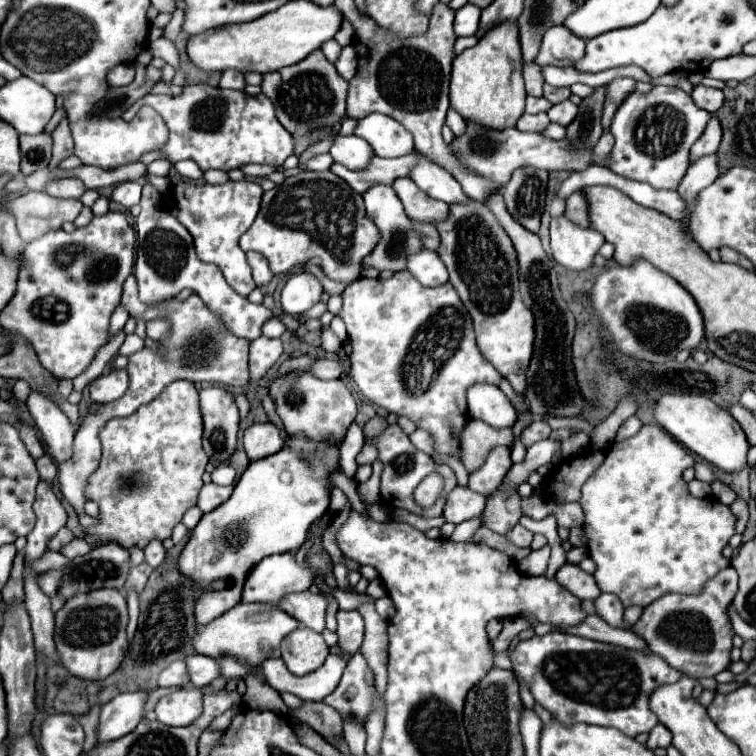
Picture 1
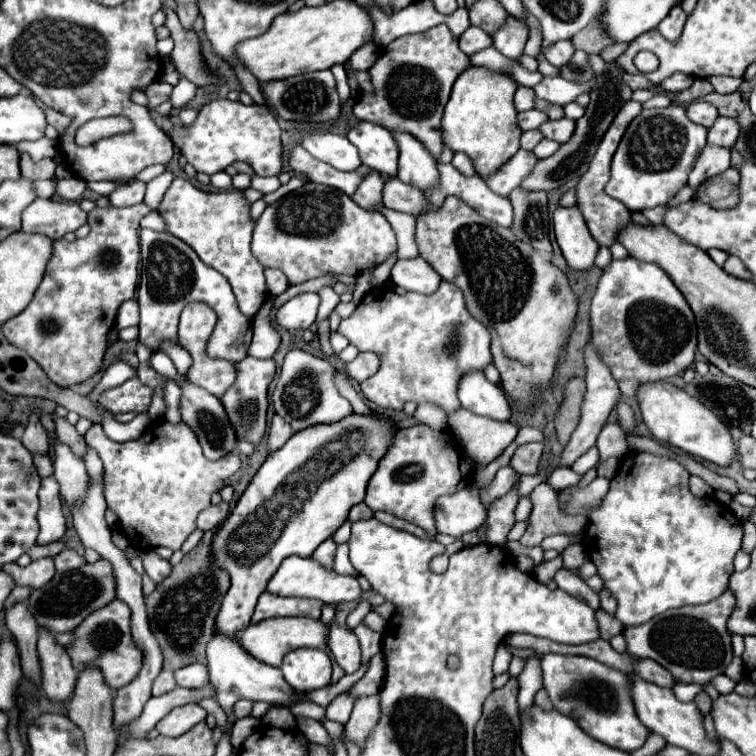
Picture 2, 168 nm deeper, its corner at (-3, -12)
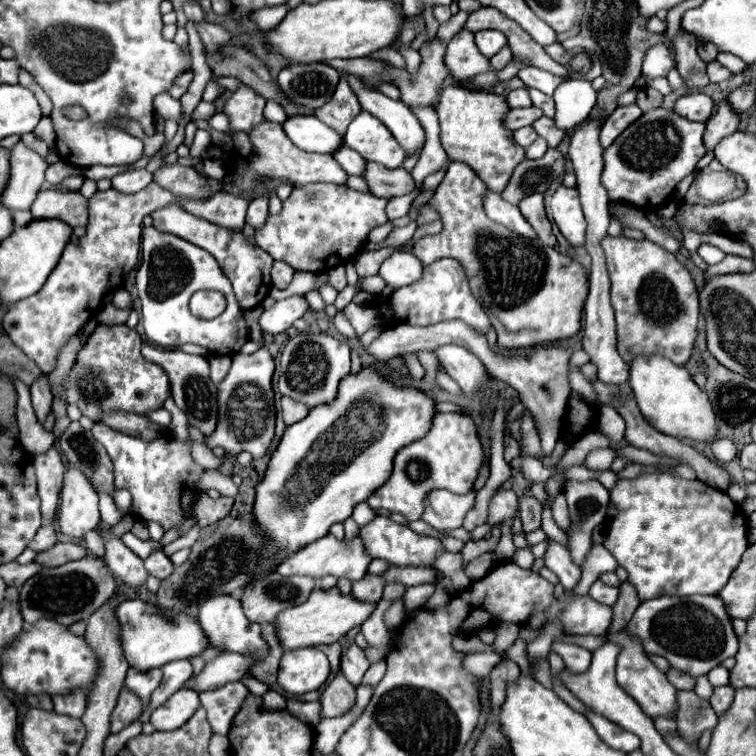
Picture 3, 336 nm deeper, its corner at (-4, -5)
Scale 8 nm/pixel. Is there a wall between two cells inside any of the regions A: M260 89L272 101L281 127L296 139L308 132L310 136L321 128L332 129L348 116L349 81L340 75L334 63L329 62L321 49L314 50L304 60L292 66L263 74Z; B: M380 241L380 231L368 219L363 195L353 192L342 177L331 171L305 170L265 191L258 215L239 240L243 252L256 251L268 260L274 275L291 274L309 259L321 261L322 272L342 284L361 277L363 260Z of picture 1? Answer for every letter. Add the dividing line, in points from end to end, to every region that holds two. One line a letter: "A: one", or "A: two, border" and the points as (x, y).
A: one
B: one

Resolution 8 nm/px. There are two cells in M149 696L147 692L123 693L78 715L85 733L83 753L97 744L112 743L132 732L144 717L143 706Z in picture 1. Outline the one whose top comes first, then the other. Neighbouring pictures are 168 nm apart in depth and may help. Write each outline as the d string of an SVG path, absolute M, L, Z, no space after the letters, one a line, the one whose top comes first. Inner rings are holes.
M147 692L123 693L100 705L97 726L94 730L97 744L112 743L132 732L143 715Z
M95 705L88 709L87 713L84 715L78 715L77 719L79 719L80 724L82 724L82 728L85 733L85 744L83 747L83 753L86 751L90 751L90 749L94 749L97 745L94 736L94 730L97 726L97 717L100 712L100 706Z

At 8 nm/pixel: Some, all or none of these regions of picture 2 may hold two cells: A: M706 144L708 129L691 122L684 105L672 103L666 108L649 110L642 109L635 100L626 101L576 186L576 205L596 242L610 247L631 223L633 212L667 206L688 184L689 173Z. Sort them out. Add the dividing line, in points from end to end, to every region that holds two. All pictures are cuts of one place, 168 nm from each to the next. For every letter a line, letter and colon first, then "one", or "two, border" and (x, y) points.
A: two, border (642, 109), (628, 124), (612, 155), (609, 177), (604, 186), (607, 194), (632, 212)

